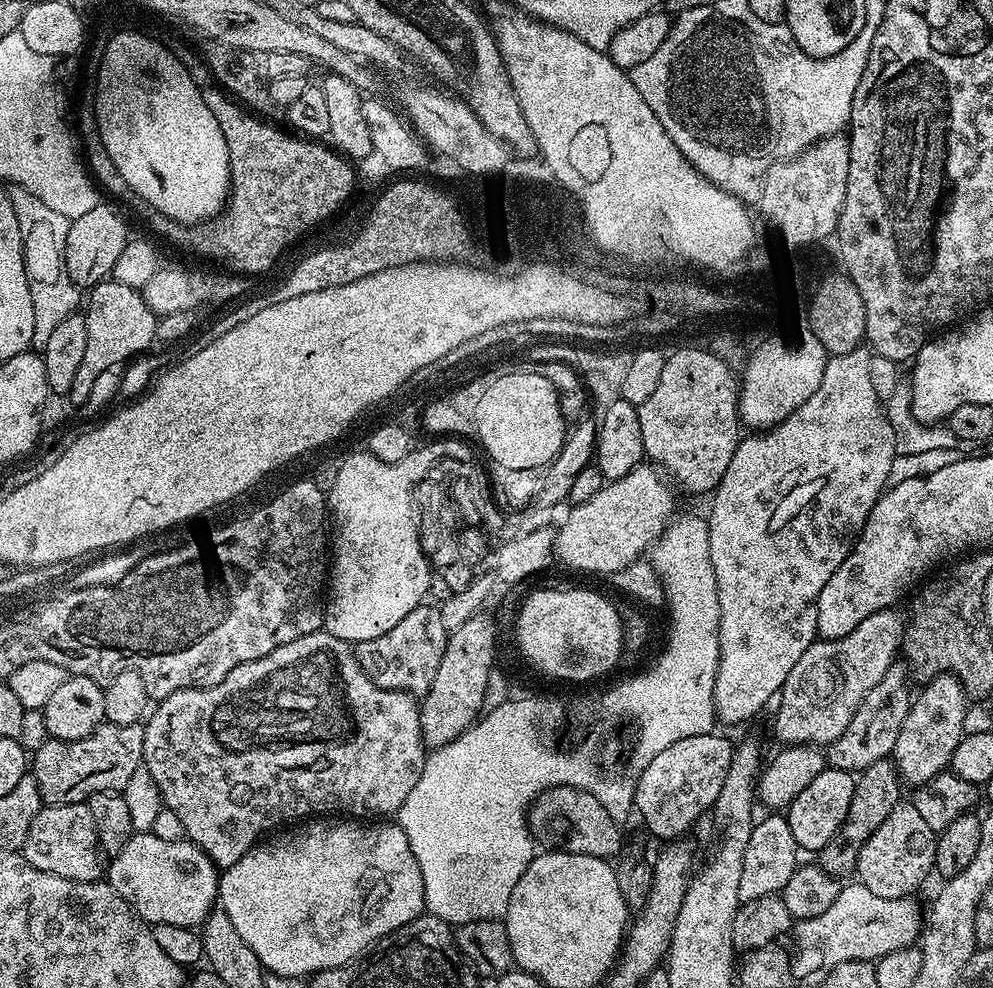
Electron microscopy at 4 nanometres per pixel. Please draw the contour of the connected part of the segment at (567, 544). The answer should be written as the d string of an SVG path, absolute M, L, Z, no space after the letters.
M644 462L634 470L630 470L630 474L605 483L604 488L598 490L594 498L590 498L590 502L582 502L572 508L572 513L565 518L560 532L558 530L555 533L555 559L557 561L560 559L566 567L573 568L576 572L607 572L607 574L620 572L641 559L663 534L677 511L676 500L672 497L667 483L669 484L669 481L655 467Z

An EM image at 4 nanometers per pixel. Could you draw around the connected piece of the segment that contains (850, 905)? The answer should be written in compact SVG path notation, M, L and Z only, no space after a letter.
M859 882L848 883L821 916L799 921L795 929L796 948L812 972L829 972L847 960L875 962L890 954L890 950L913 947L921 935L922 912L916 909L915 899L878 898L878 894L870 894Z

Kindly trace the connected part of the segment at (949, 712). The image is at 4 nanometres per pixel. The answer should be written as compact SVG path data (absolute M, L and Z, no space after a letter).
M936 676L921 688L924 689L918 692L906 714L906 722L902 722L898 742L891 754L899 779L905 785L912 784L911 786L930 782L930 778L951 765L954 750L966 734L964 719L968 716L968 708L964 705L966 693L956 676Z

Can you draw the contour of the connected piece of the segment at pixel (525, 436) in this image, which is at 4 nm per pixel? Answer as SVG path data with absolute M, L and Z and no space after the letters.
M522 374L520 378L508 380L491 379L483 385L474 409L474 432L480 435L480 444L488 451L490 459L500 468L510 470L530 470L551 464L564 445L566 425L559 410L559 396L554 386L541 374Z

